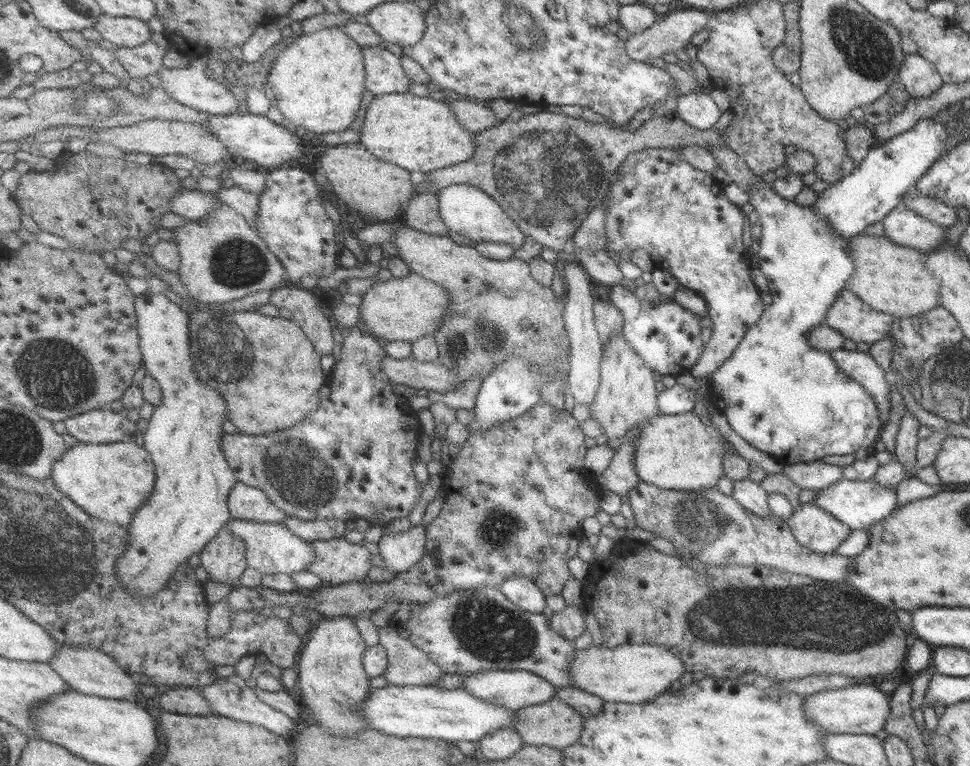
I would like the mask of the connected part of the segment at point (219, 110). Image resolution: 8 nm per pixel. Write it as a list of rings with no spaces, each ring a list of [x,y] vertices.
[[[203,57],[191,63],[189,68],[163,68],[159,72],[161,84],[169,95],[176,98],[177,102],[185,104],[185,106],[199,110],[201,113],[209,115],[225,116],[225,114],[249,114],[247,104],[244,102],[240,108],[240,103],[233,96],[227,87],[220,84],[216,79],[210,78],[207,74],[207,58]]]

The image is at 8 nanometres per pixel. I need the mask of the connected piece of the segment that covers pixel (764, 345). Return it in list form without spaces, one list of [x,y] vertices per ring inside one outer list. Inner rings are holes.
[[[765,182],[755,184],[749,192],[746,192],[746,198],[753,206],[755,212],[758,214],[757,223],[761,227],[760,238],[755,244],[754,251],[756,253],[754,258],[754,266],[758,267],[764,274],[768,282],[768,294],[771,296],[771,304],[766,305],[760,314],[758,322],[745,331],[741,340],[737,343],[735,350],[731,353],[729,358],[726,358],[717,370],[710,374],[710,382],[712,386],[707,387],[707,393],[710,393],[710,403],[726,418],[729,426],[738,434],[749,446],[761,450],[761,452],[770,454],[775,458],[788,458],[791,463],[806,463],[811,461],[819,461],[823,456],[837,454],[854,454],[859,448],[872,448],[874,443],[879,439],[882,429],[883,421],[879,418],[877,405],[873,397],[852,378],[849,378],[842,370],[835,366],[829,351],[820,351],[811,348],[807,344],[807,335],[813,326],[823,324],[825,320],[825,313],[837,293],[844,288],[847,278],[854,274],[854,266],[850,259],[850,250],[848,249],[848,241],[841,238],[826,224],[826,222],[819,216],[819,213],[814,210],[814,207],[801,206],[792,200],[781,198],[768,186]]]

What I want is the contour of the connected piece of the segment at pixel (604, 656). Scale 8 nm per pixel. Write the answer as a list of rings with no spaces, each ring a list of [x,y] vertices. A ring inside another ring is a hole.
[[[623,644],[613,648],[601,645],[589,645],[588,648],[577,650],[575,660],[571,662],[570,678],[574,679],[574,686],[583,692],[597,696],[605,702],[625,702],[629,704],[641,703],[652,699],[655,695],[665,692],[669,684],[679,679],[683,674],[683,663],[663,646],[649,644]]]

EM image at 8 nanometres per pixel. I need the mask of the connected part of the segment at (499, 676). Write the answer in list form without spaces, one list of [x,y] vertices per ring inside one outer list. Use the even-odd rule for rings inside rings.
[[[489,670],[489,672],[466,675],[462,685],[477,698],[486,699],[499,706],[506,706],[511,710],[519,710],[526,706],[540,705],[550,701],[556,696],[557,686],[551,684],[546,678],[527,670]]]

